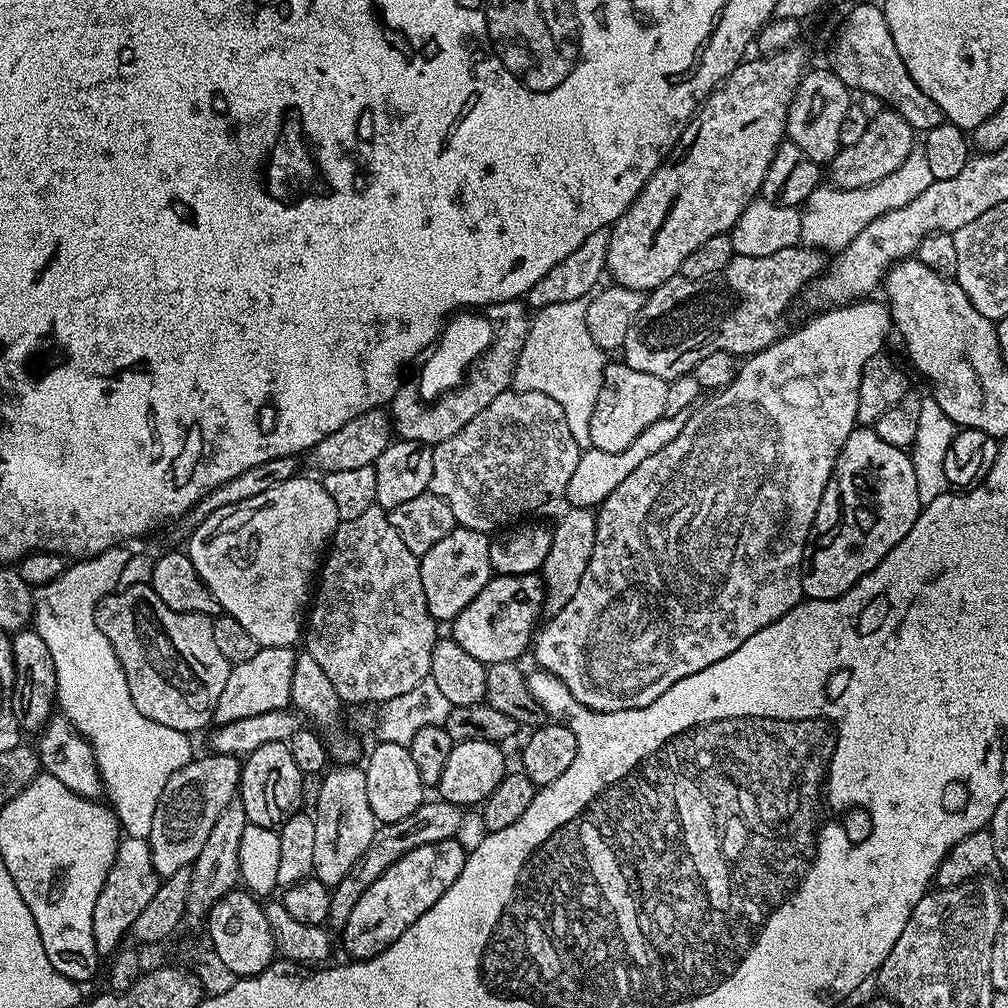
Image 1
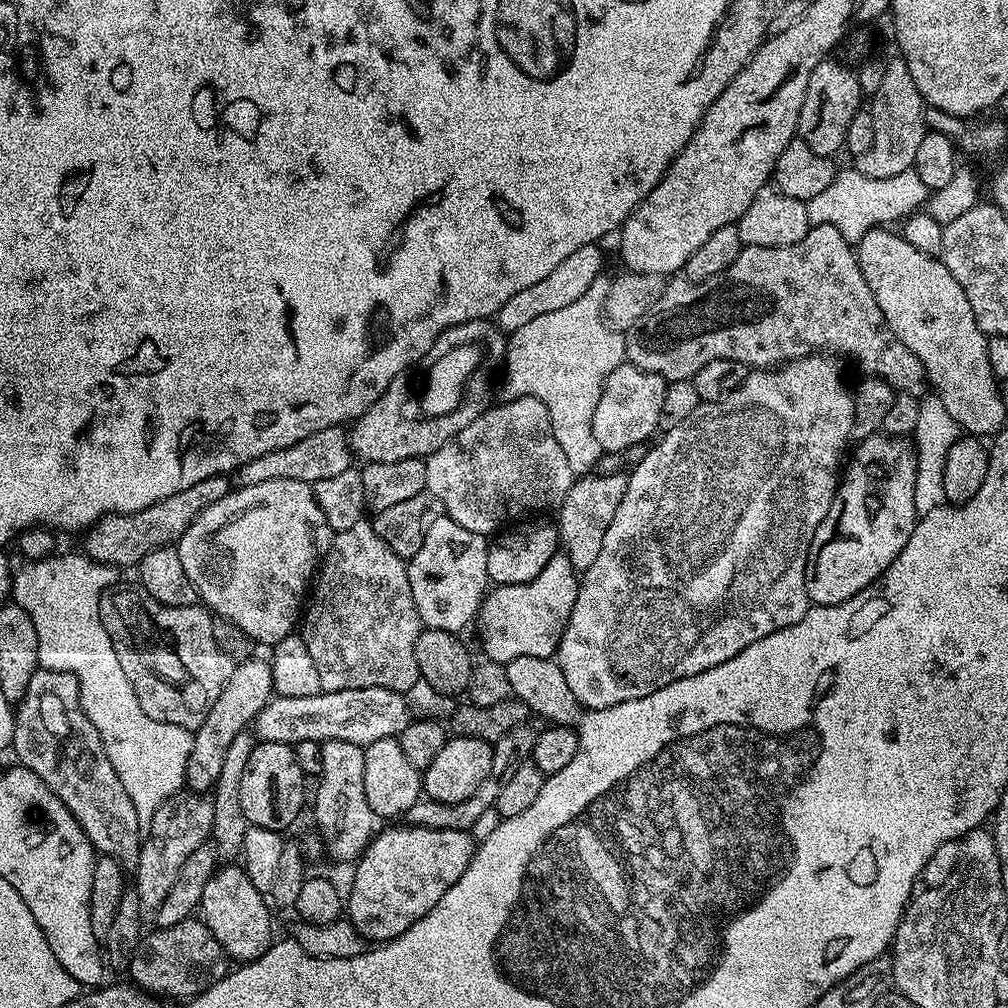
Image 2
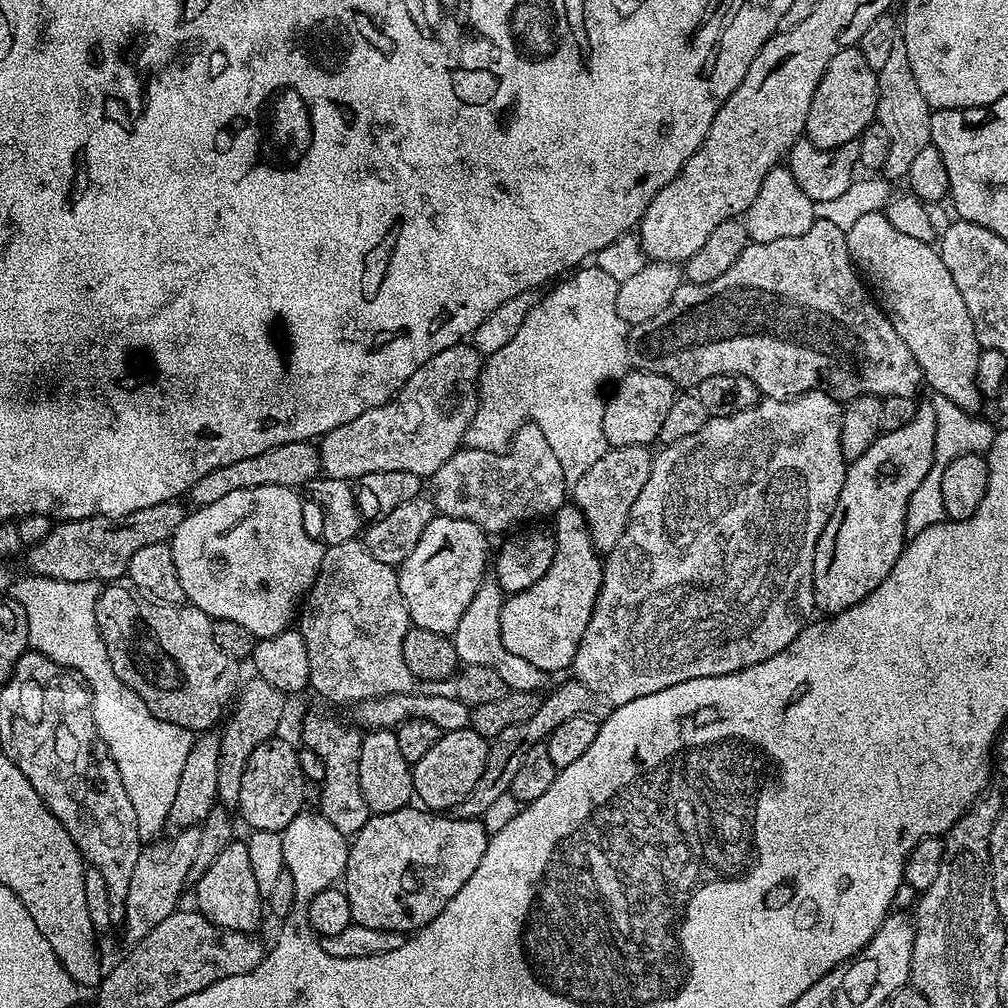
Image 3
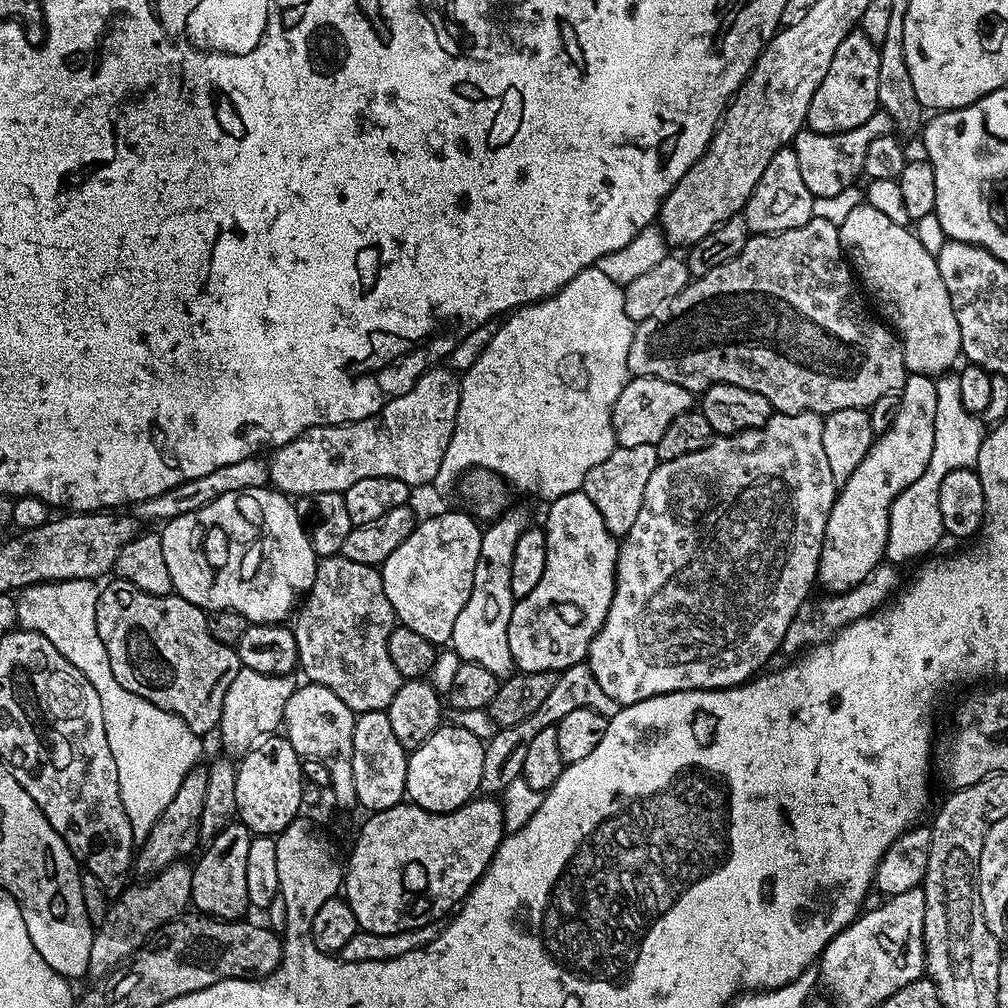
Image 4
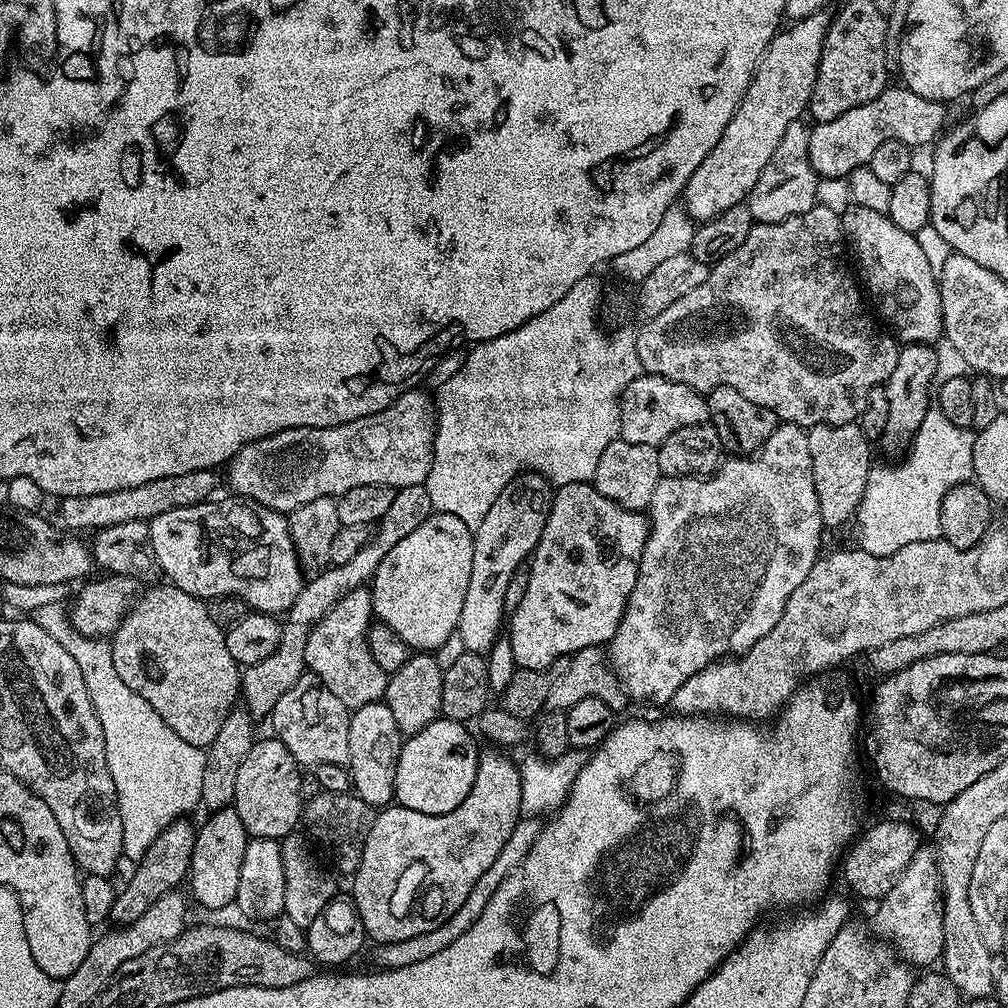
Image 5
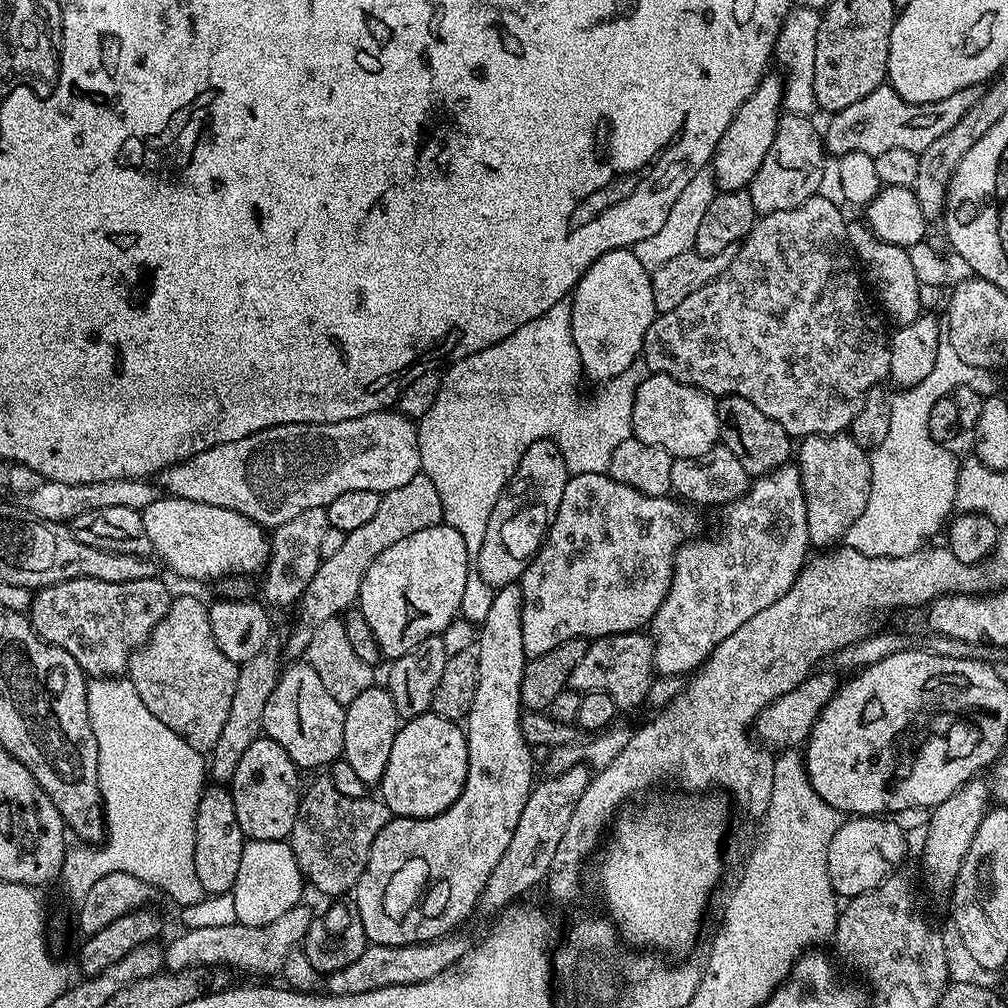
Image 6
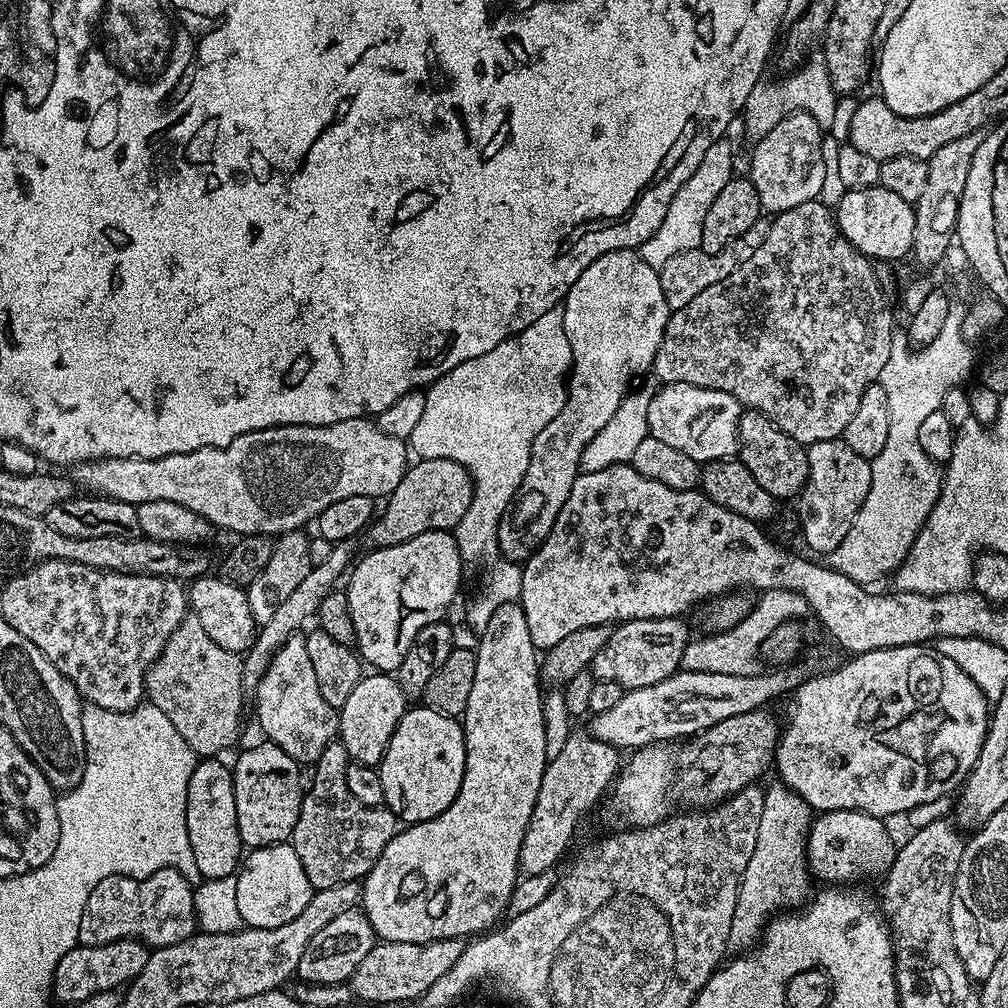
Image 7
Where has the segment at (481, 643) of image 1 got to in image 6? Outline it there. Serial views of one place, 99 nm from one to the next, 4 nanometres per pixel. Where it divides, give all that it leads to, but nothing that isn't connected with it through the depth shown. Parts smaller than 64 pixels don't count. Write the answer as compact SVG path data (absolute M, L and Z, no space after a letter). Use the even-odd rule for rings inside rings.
M577 472L569 475L566 490L562 490L562 502L558 502L556 516L548 525L546 539L536 551L535 556L529 560L528 569L524 571L524 575L518 581L522 590L522 646L525 657L531 658L546 654L546 650L554 650L554 646L562 646L562 642L597 636L613 636L619 632L634 632L651 625L654 614L658 610L658 606L662 606L672 581L676 549L697 535L696 516L691 511L695 512L687 503L681 502L671 495L647 496L603 472L592 474Z

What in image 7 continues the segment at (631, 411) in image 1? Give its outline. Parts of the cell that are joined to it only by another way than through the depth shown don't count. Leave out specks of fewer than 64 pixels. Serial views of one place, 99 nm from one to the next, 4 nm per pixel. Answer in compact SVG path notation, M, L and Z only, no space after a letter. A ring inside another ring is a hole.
M666 384L651 396L648 412L648 435L682 450L698 462L727 460L737 455L740 439L738 422L742 406L722 390L710 390L689 384Z

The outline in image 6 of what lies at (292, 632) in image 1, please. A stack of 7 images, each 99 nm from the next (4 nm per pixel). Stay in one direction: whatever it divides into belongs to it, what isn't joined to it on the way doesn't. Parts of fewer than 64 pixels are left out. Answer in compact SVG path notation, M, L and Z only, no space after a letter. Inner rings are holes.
M164 494L150 502L140 517L153 553L188 580L215 582L223 576L252 576L256 572L263 573L268 567L269 533L234 510Z

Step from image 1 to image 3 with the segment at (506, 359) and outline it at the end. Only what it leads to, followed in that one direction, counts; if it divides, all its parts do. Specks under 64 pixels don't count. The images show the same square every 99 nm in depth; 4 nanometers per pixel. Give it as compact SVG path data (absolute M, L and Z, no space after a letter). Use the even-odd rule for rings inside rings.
M468 342L450 346L426 361L419 375L424 376L428 385L420 381L419 375L414 375L382 406L366 410L354 422L338 426L322 437L318 447L323 475L349 482L386 470L406 470L406 474L418 474L421 478L435 476L464 444L464 435L478 403L478 392L473 387L477 368L478 353Z

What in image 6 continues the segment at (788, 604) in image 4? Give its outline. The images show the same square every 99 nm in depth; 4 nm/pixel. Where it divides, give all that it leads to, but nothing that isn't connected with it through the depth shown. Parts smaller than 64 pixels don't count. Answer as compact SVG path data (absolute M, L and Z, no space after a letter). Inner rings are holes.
M789 462L776 468L773 472L767 472L764 476L755 477L749 483L748 491L738 499L733 500L727 505L724 517L720 520L720 533L712 536L709 540L700 540L701 538L693 538L680 545L676 549L676 559L672 570L672 581L668 587L666 598L662 602L662 606L658 606L658 610L654 614L650 625L650 635L654 645L652 654L652 662L655 671L661 676L678 676L683 677L684 672L693 673L712 655L712 651L719 646L723 640L730 638L730 634L734 634L734 630L738 630L738 626L742 626L746 622L750 622L750 618L754 618L754 614L758 614L762 610L770 607L778 598L782 598L782 594L786 594L786 590L790 590L790 586L794 586L794 582L798 578L798 574L804 569L806 561L810 556L810 545L808 543L808 531L806 530L806 498L802 490L802 478L800 477L799 467L795 463Z

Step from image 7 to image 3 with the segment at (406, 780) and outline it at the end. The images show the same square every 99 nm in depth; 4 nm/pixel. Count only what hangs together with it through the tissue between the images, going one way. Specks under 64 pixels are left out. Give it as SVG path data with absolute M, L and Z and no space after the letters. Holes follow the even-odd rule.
M470 726L440 735L432 749L412 765L412 790L425 809L437 814L454 810L474 790L486 766L489 741Z

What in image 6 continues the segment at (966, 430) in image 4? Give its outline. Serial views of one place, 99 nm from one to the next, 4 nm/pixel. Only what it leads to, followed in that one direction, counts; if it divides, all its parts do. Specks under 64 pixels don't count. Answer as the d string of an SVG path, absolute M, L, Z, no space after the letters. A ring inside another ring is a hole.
M896 392L890 406L890 431L882 441L882 446L878 446L870 456L872 481L870 498L866 498L866 510L862 510L862 514L854 521L854 526L850 526L843 543L874 558L902 558L925 547L931 541L928 539L940 527L940 531L945 527L956 508L956 479L960 464L948 448L951 447L935 440L930 434L927 414L918 408L915 398L907 398Z

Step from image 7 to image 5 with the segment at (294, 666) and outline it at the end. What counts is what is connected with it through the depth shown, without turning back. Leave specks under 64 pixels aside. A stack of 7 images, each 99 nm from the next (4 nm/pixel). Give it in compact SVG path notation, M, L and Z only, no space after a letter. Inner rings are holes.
M305 674L298 683L290 686L282 698L274 706L270 723L274 731L275 739L280 740L290 750L290 754L296 759L297 764L301 766L315 766L334 762L335 764L347 765L350 758L350 709L344 705L318 677Z

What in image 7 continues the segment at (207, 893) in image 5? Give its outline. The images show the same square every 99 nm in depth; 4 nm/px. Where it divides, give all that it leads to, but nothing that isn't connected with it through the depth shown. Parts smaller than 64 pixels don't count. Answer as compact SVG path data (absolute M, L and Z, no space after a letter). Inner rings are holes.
M204 758L190 774L190 786L186 786L186 830L190 834L190 850L194 850L194 863L201 877L206 880L235 876L245 851L242 838L238 834L238 810L234 806L234 782L232 768L223 764L220 758Z

